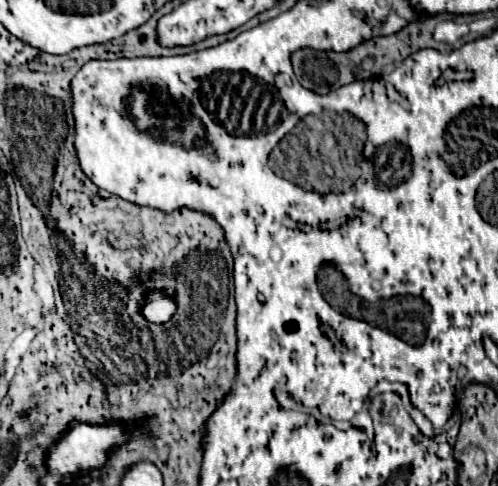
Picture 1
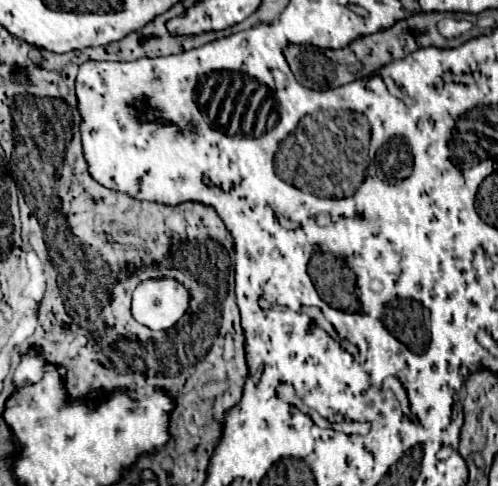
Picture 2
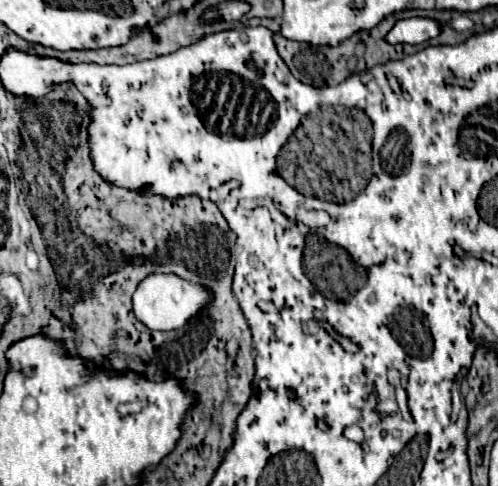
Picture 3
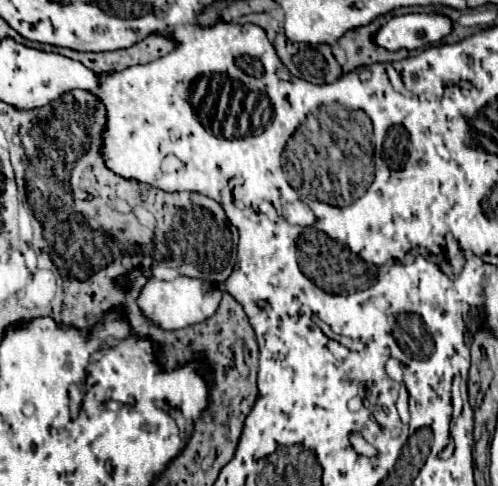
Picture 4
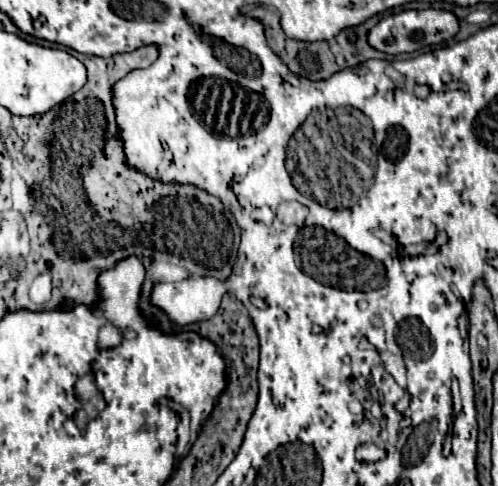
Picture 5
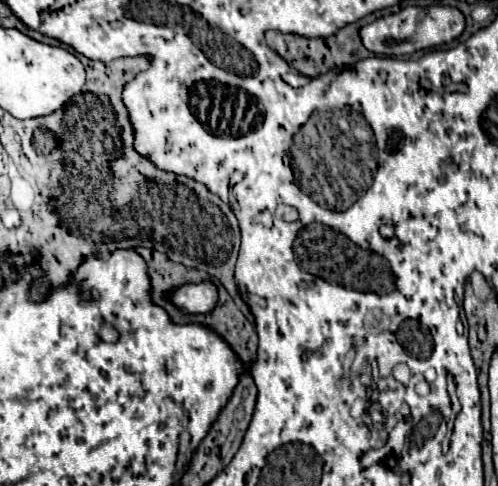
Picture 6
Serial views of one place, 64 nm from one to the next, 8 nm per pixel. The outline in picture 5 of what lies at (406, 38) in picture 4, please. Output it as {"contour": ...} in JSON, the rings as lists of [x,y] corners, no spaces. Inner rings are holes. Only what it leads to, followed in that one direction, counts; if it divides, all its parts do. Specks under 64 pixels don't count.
{"contour":[[[404,10],[400,14],[388,16],[380,20],[370,32],[368,32],[368,44],[380,52],[386,54],[402,54],[402,52],[416,52],[426,46],[442,44],[450,38],[454,38],[458,32],[458,18],[448,10]]]}

